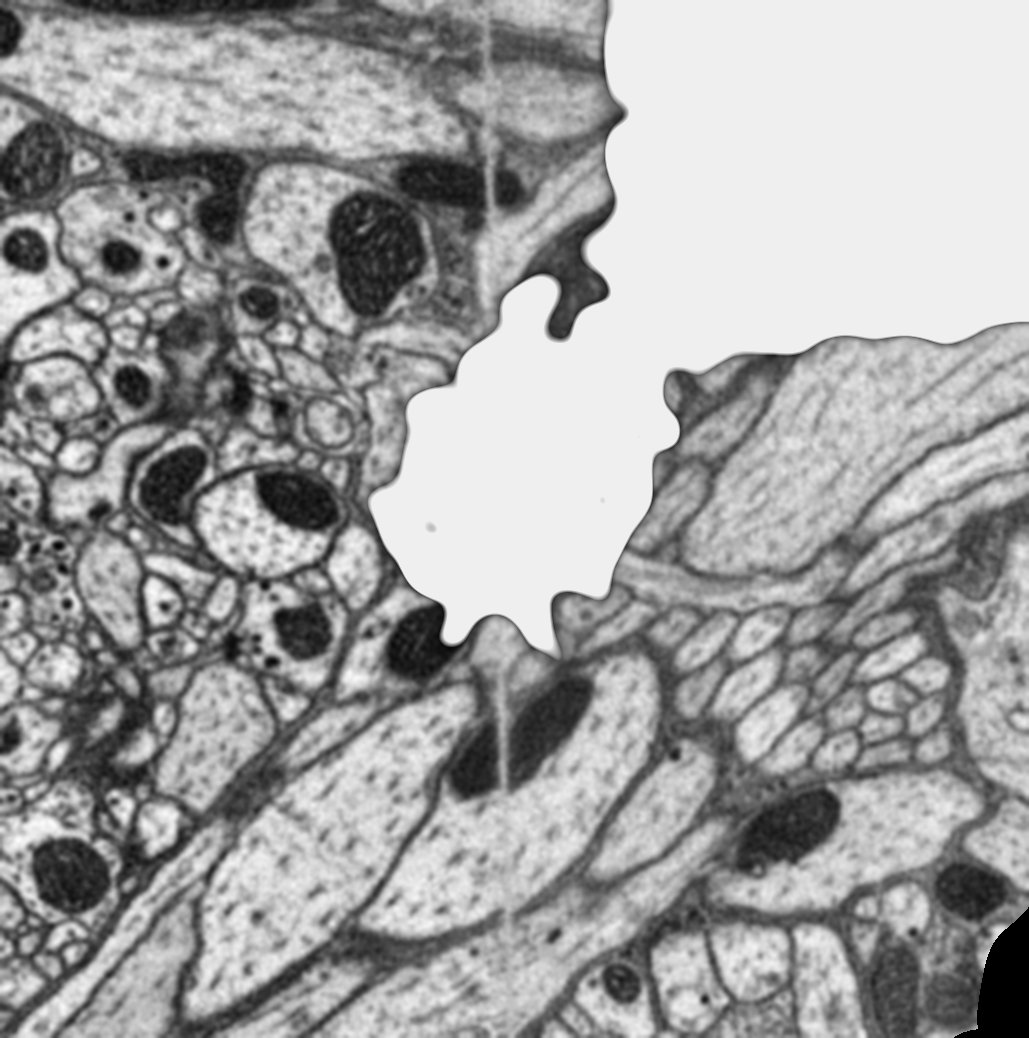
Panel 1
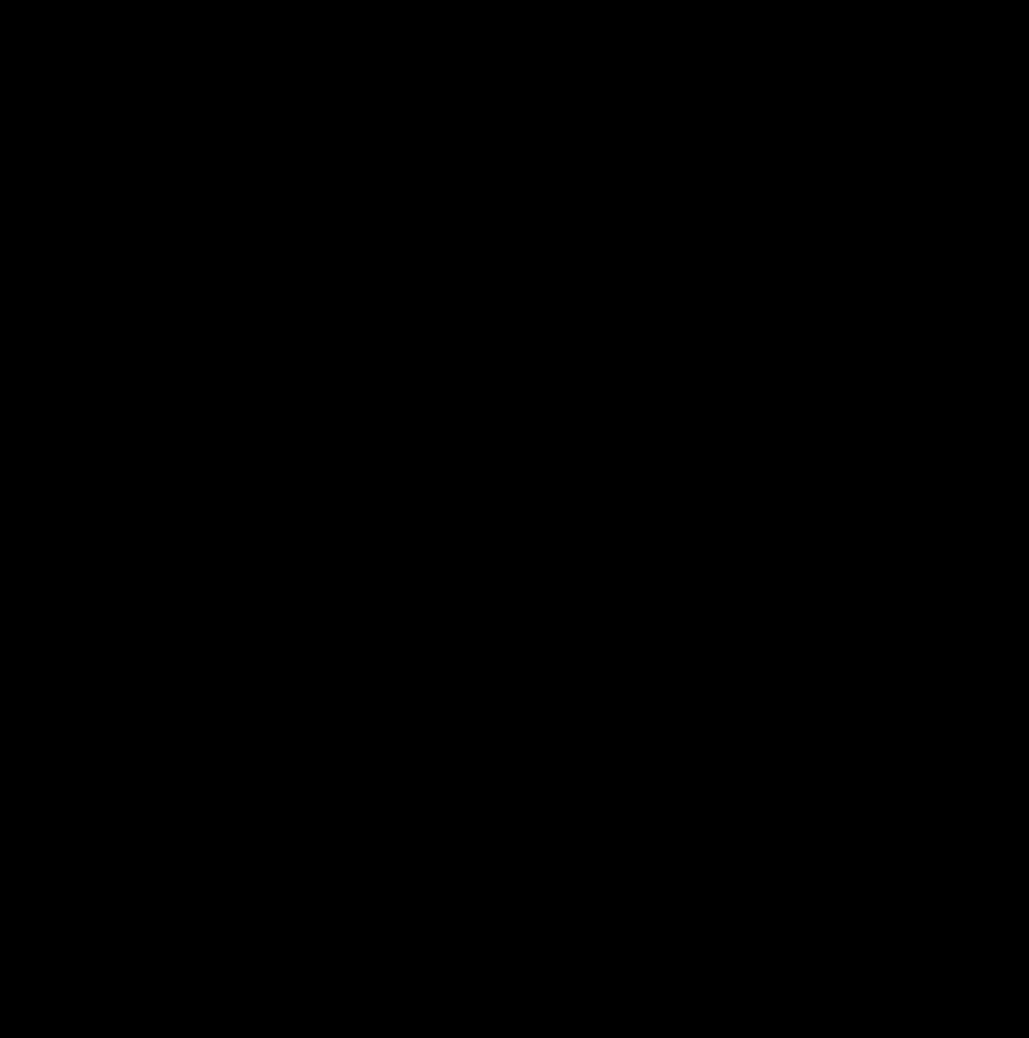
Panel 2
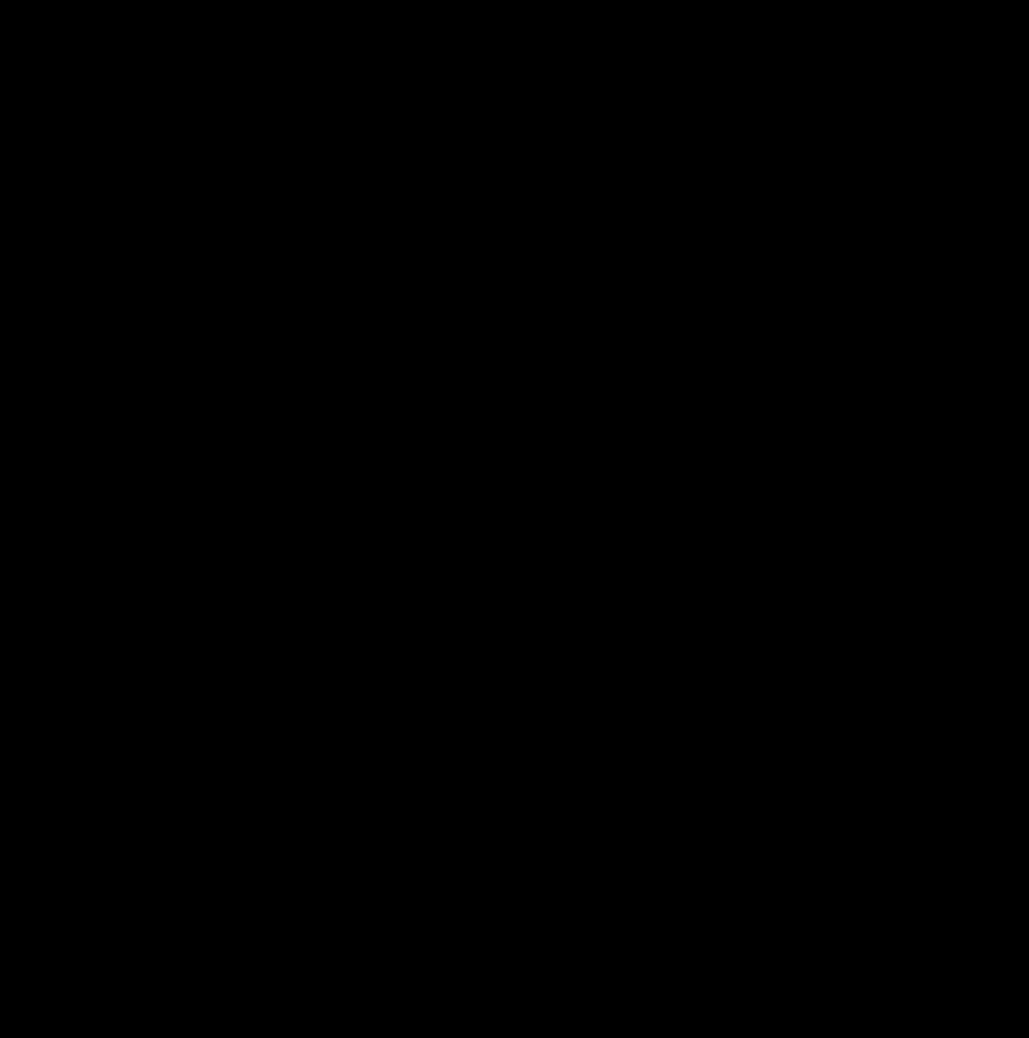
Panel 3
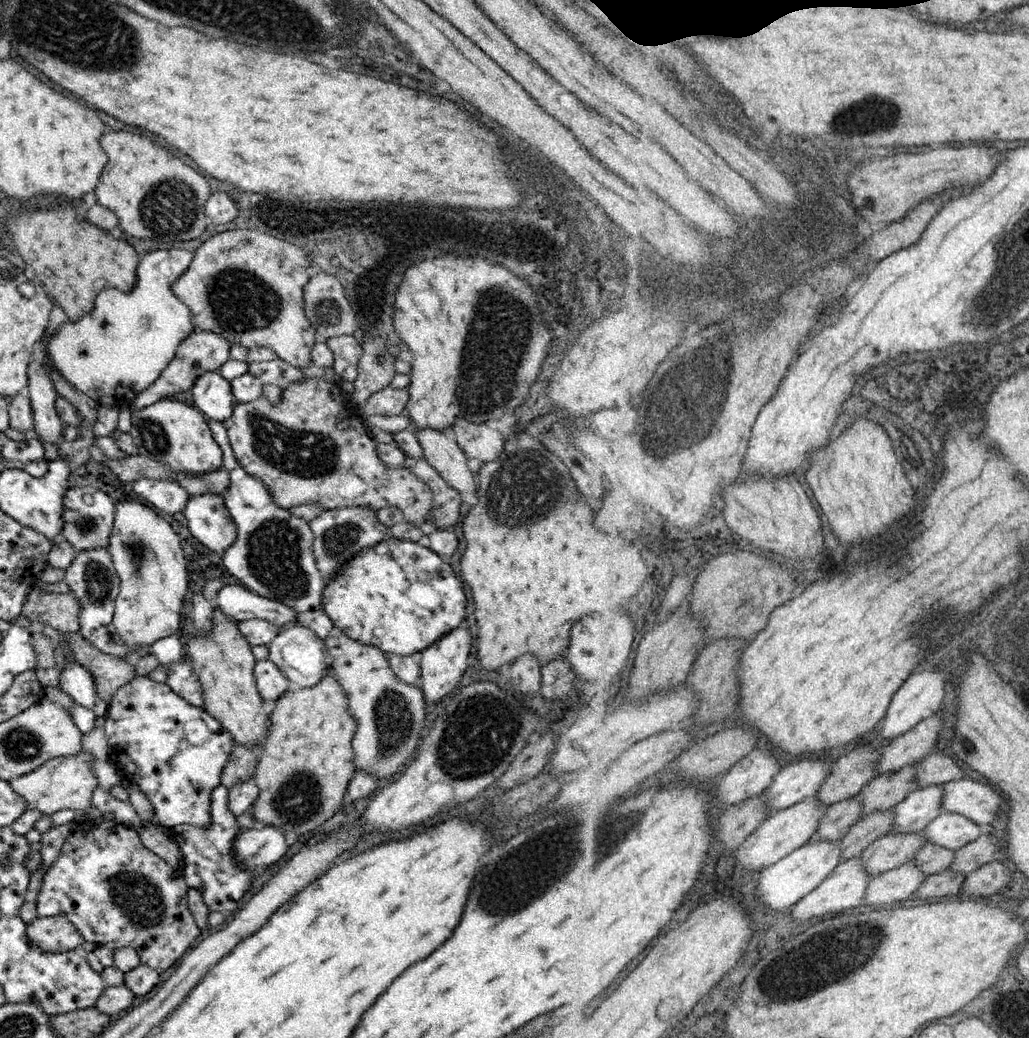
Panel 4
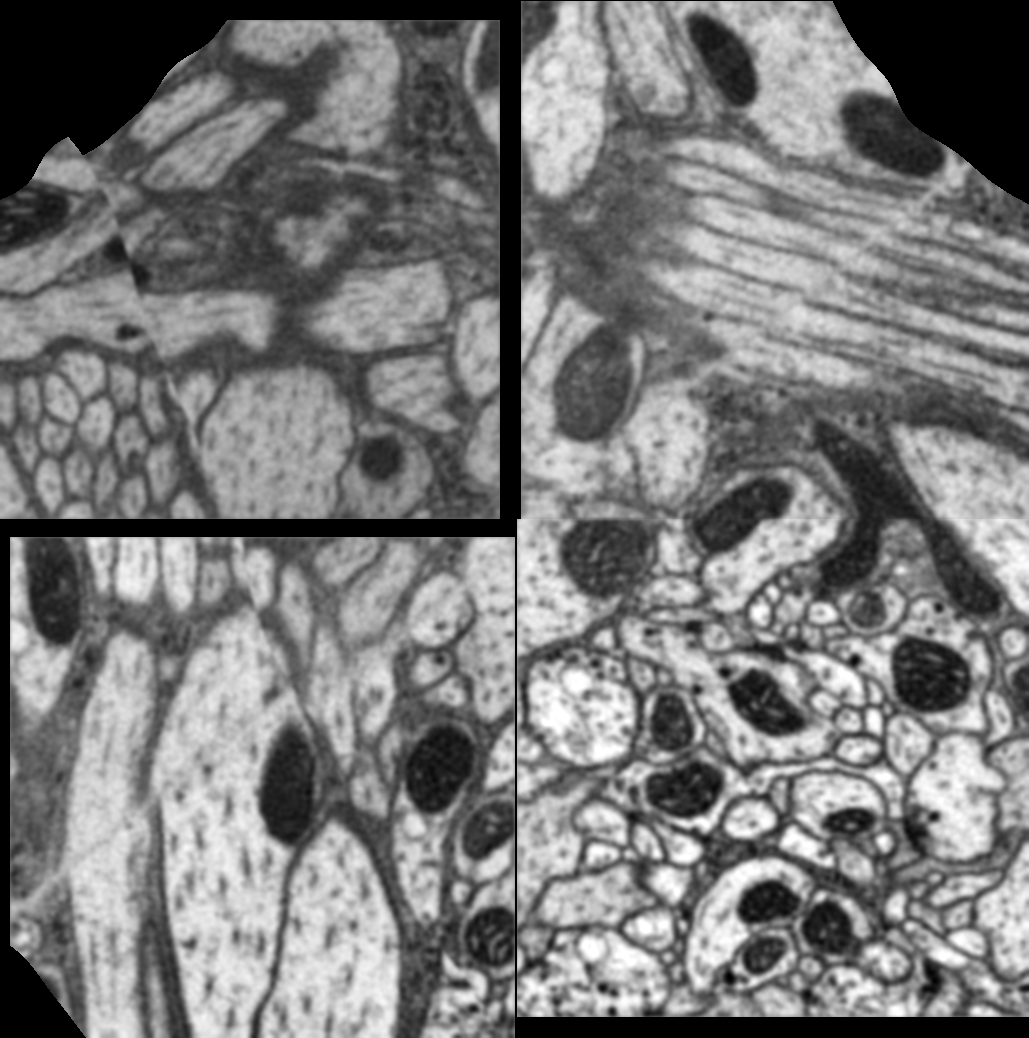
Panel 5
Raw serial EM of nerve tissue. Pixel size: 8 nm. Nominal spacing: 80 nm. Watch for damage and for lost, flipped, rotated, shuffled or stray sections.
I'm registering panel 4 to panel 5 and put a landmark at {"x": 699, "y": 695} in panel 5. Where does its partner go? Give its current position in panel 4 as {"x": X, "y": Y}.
{"x": 346, "y": 502}

